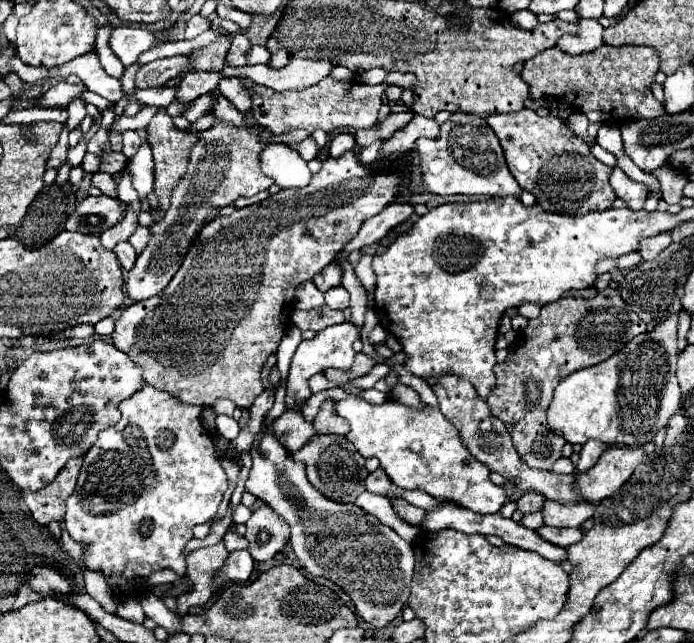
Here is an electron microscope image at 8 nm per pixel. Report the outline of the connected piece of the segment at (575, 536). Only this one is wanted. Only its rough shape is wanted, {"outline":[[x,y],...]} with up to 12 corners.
{"outline":[[541,525],[537,533],[557,547],[581,541],[581,529]]}

